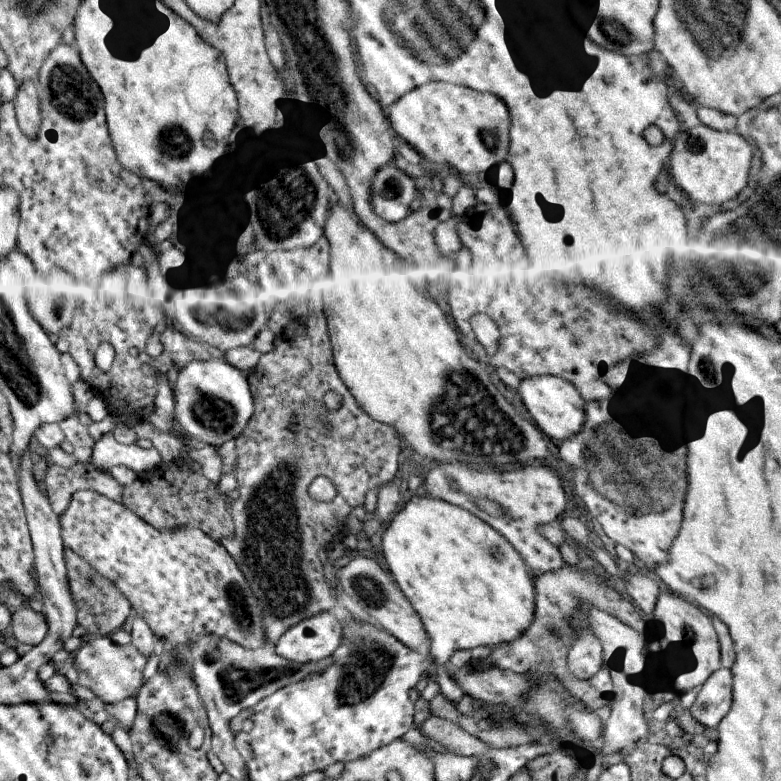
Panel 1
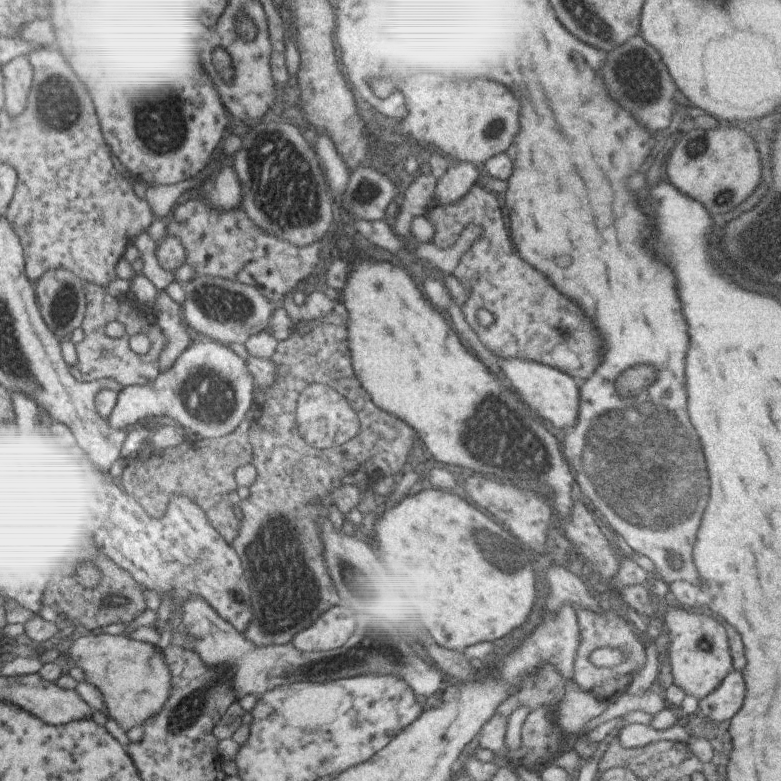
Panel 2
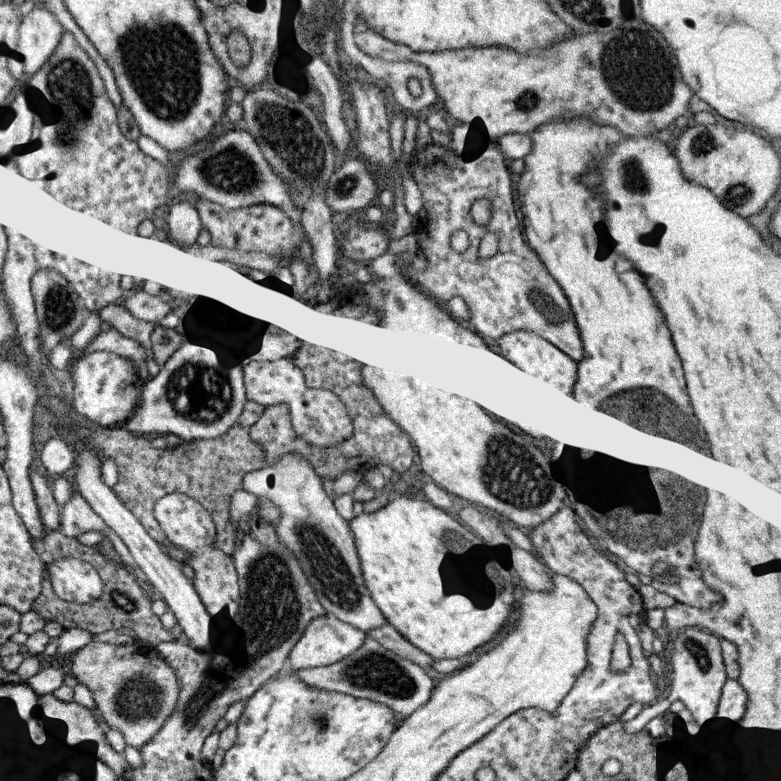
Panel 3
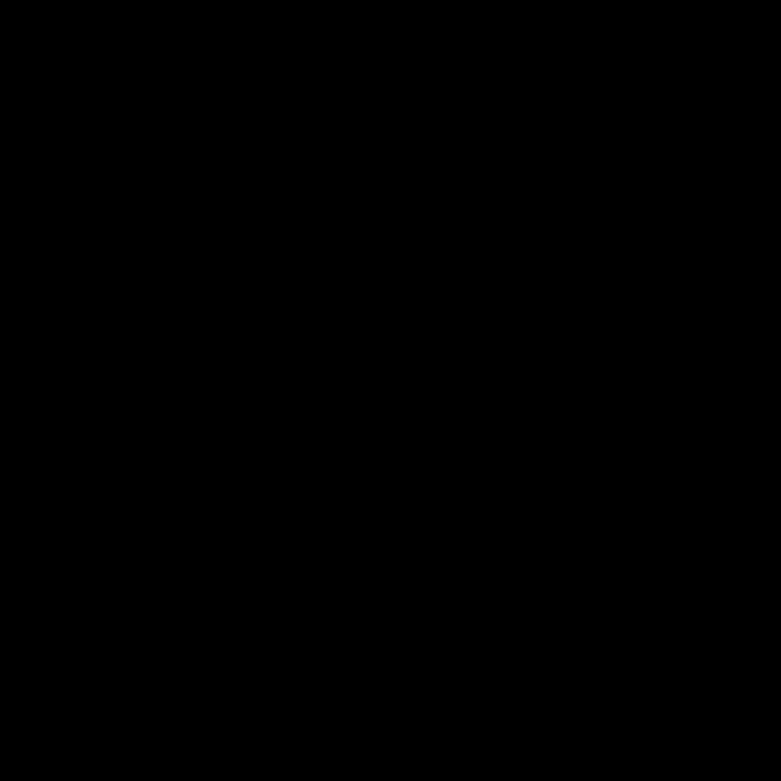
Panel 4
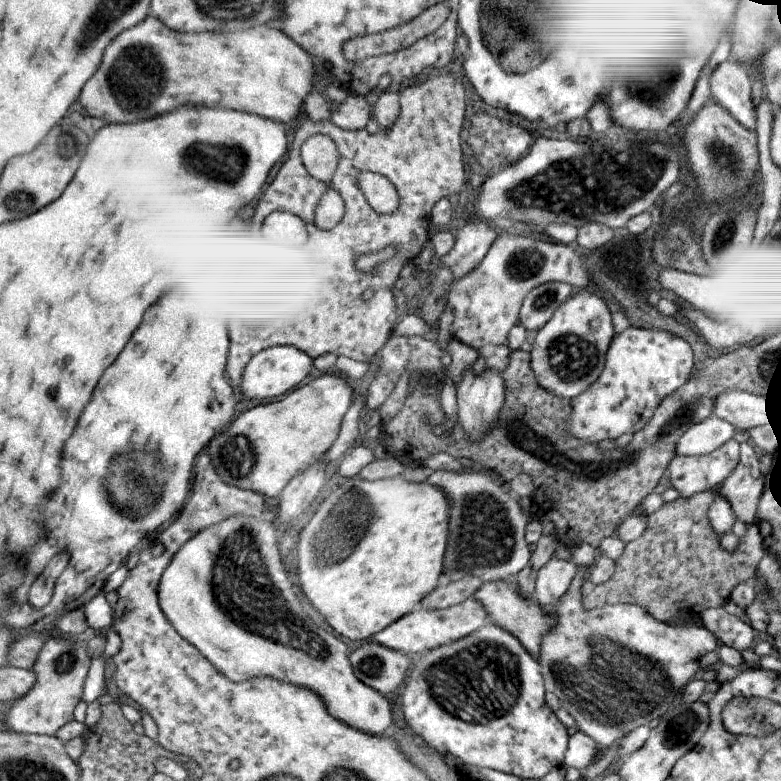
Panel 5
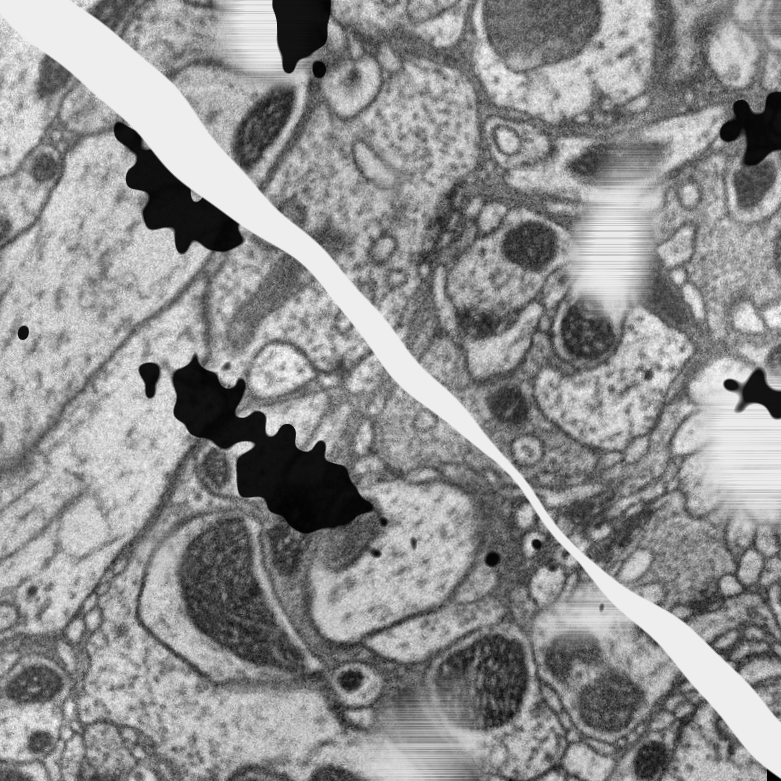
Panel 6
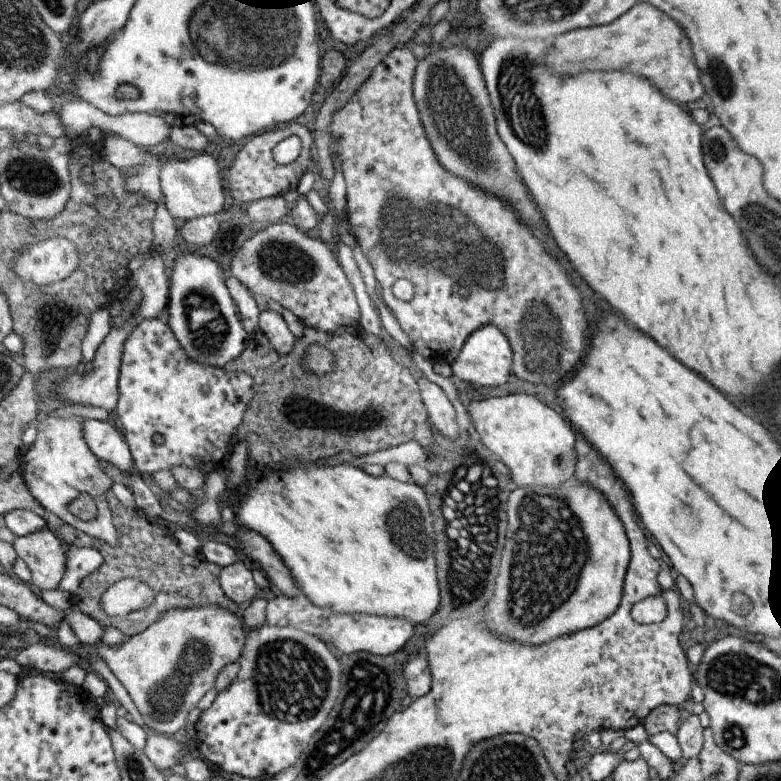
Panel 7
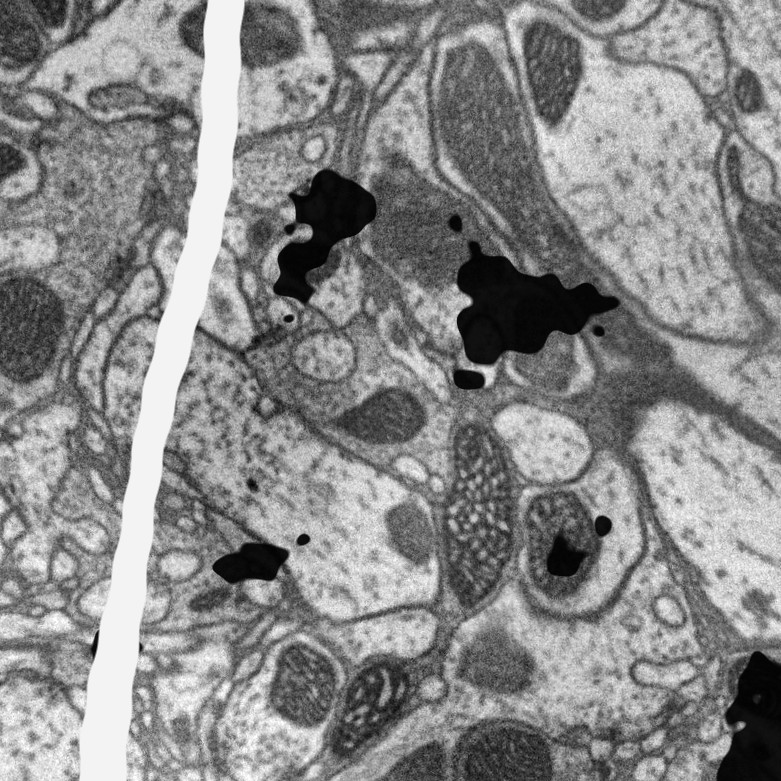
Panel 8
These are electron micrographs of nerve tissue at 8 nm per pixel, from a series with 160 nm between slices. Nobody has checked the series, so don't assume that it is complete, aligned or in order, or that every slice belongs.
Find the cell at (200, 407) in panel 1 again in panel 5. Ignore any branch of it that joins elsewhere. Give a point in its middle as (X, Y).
(567, 354)

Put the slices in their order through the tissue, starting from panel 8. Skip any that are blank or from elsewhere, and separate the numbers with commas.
8, 7, 6, 5, 3, 2, 1

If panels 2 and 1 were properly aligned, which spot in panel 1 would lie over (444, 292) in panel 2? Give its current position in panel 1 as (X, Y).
(436, 289)

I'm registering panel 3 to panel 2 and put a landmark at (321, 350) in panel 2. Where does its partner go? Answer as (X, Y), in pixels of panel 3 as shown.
(316, 362)

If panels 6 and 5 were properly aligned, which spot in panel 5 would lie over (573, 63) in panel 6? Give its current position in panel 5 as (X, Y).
(563, 72)

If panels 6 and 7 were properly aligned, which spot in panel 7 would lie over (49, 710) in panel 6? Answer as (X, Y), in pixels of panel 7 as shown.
(718, 697)

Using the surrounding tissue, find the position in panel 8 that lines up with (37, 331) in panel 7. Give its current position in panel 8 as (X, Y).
(18, 328)

